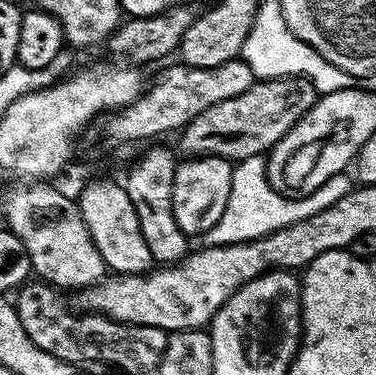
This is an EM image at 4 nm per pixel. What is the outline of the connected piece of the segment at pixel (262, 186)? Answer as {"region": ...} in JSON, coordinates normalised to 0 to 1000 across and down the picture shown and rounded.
{"region":[[[699,416],[630,427],[617,445],[606,547],[585,589],[574,589],[574,600],[564,600],[564,611],[548,616],[545,656],[593,659],[609,648],[657,648],[721,627],[726,616],[755,611],[787,589],[809,589],[809,579],[830,579],[830,568],[894,539],[915,509],[910,483],[915,483],[910,467],[886,467],[880,477],[862,483],[862,493],[795,528],[803,531],[795,541],[769,541],[758,531],[763,523],[742,501],[721,493],[718,480],[707,475],[707,424]]]}

